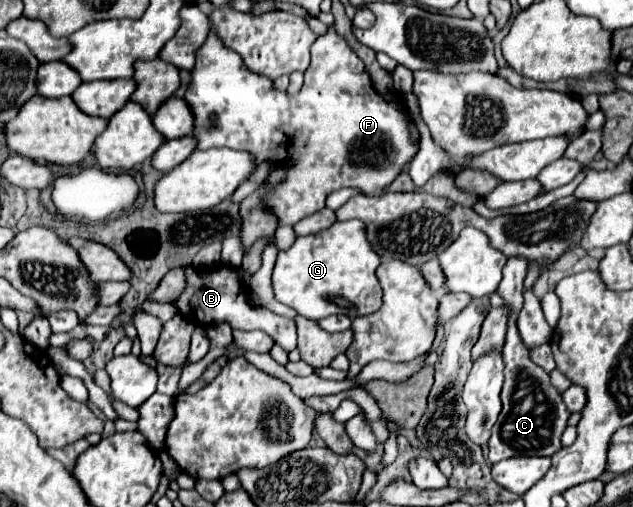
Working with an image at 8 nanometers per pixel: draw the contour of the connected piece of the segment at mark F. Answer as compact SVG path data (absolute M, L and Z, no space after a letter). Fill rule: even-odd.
M333 24L313 42L311 64L305 70L305 84L297 94L277 90L275 82L267 80L267 76L251 72L243 64L243 58L235 50L227 48L213 30L209 30L209 36L197 50L197 62L191 70L185 102L195 118L191 136L197 140L197 150L243 150L255 158L255 168L269 162L269 172L275 172L289 162L283 180L261 196L261 206L277 218L279 226L293 226L295 222L319 212L325 206L327 194L333 190L357 188L365 196L381 196L419 150L419 142L413 140L409 132L409 126L415 124L411 112L405 104L389 102L373 88L363 62L351 52L345 38L335 32Z

